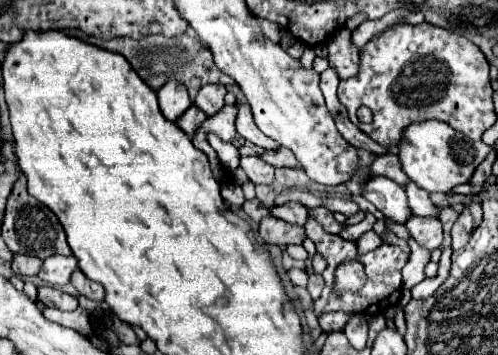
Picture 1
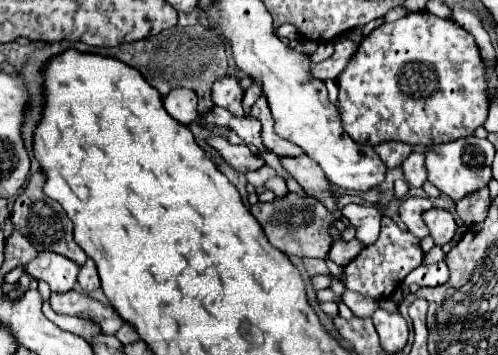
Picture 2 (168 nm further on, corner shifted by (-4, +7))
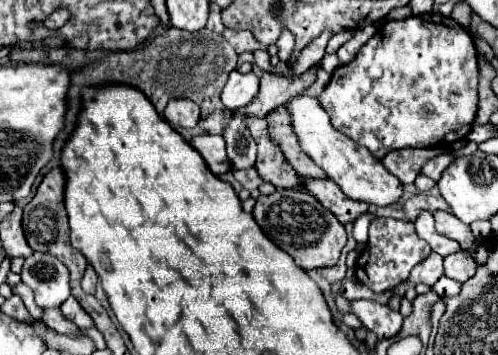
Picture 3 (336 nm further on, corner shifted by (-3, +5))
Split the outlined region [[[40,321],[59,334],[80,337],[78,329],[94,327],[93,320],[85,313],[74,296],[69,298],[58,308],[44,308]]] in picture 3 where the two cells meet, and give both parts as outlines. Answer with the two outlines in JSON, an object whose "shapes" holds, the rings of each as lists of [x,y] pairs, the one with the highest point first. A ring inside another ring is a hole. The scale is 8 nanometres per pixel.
{"shapes":[[[[69,295],[69,298],[61,304],[60,309],[63,316],[73,322],[73,325],[76,325],[78,329],[94,327],[93,320],[89,317],[89,314],[85,313],[85,310],[82,309],[74,296]]],[[[60,307],[44,308],[40,321],[43,321],[48,329],[52,329],[59,334],[80,337],[78,327],[63,316]]]]}

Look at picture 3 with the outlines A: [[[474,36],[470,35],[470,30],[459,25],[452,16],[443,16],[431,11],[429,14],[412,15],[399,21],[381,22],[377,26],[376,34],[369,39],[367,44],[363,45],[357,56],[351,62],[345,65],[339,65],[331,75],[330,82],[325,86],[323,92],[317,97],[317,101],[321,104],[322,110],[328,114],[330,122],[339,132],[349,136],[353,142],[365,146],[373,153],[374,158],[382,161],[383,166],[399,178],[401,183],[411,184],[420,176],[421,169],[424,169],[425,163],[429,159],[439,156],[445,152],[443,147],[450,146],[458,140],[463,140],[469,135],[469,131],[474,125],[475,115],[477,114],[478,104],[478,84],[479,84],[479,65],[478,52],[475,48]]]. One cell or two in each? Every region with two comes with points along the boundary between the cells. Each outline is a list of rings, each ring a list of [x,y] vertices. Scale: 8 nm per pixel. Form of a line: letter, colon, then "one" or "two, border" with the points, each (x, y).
A: two, border (442, 147), (429, 146), (427, 148), (393, 149), (382, 160)

